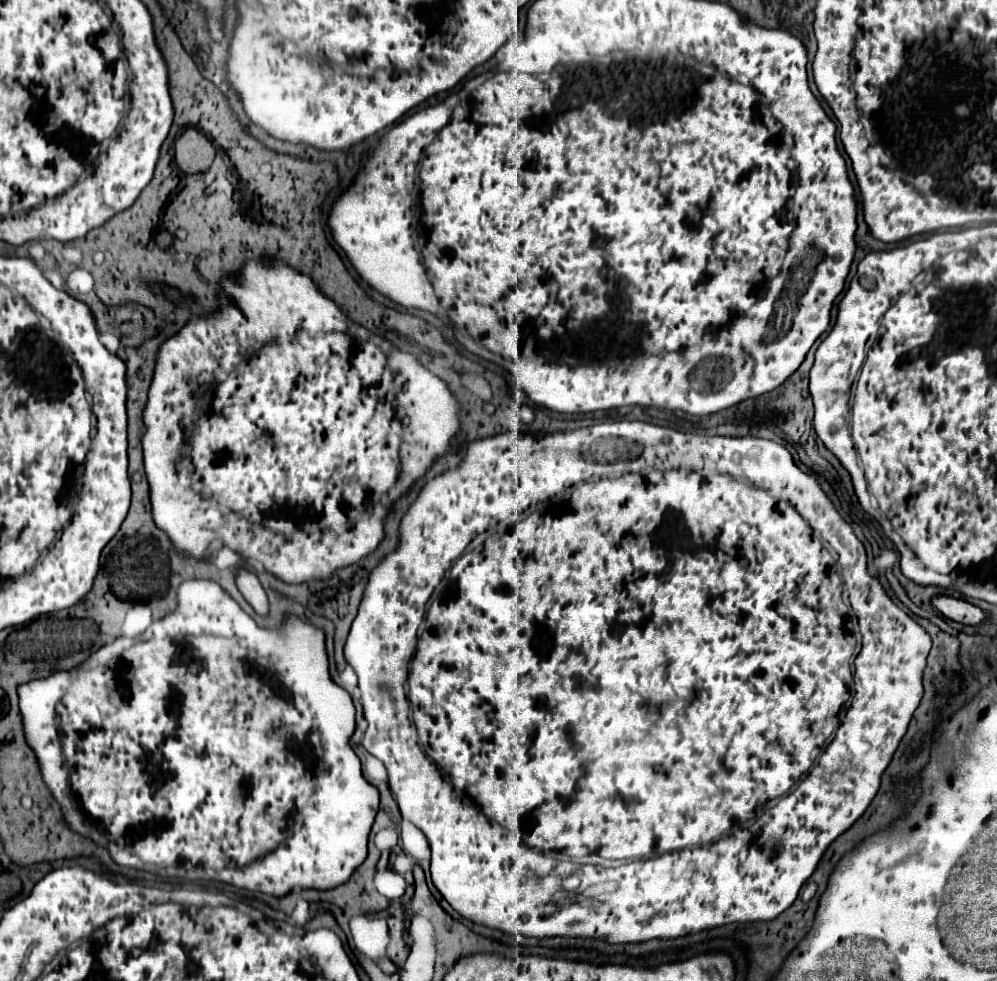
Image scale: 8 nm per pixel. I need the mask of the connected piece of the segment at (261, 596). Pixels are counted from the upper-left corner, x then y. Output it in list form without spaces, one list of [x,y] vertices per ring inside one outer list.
[[[237,568],[237,574],[235,574],[235,584],[239,588],[239,592],[243,594],[243,598],[255,608],[257,614],[267,614],[267,594],[259,582],[259,578],[247,570],[247,568]]]

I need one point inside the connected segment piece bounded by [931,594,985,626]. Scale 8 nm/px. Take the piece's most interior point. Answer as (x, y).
(961, 611)

